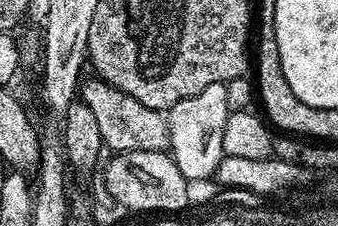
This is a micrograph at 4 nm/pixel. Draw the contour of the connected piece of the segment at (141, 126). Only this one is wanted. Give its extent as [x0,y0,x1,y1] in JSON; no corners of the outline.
[79,77,169,151]

